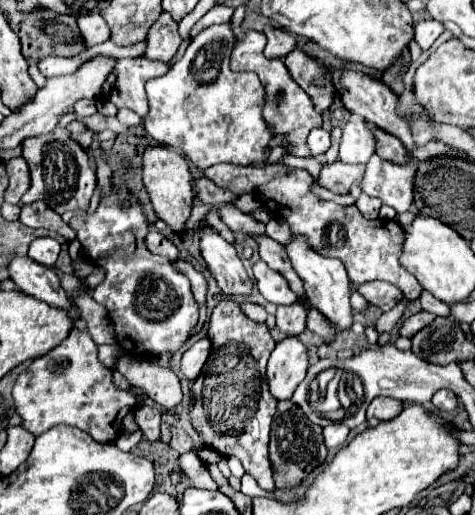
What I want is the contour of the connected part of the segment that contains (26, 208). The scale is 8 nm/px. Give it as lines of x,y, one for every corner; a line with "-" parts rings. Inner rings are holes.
41,201
23,205
21,215
19,215
19,221
21,221
23,225
27,225
27,227
43,227
43,229
55,231
55,233
59,233
61,237
65,237
67,241
73,241
75,235
77,235
67,223
63,223
63,219
61,219
51,207
47,207
47,205
41,203

